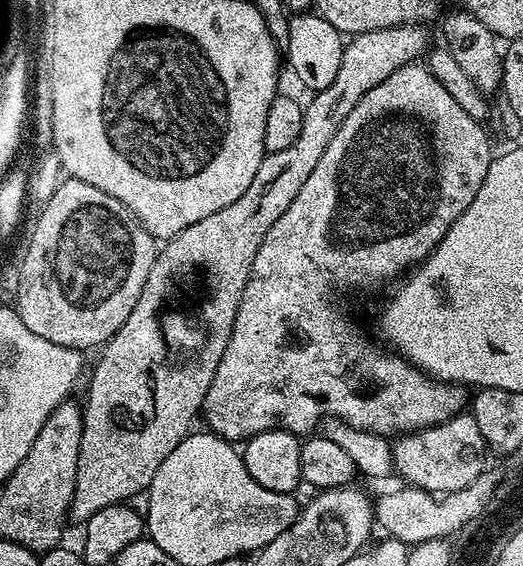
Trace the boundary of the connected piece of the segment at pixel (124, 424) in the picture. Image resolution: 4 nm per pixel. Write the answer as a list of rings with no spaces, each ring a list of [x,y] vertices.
[[[399,25],[356,34],[350,40],[353,42],[345,45],[343,59],[331,87],[316,90],[310,96],[313,98],[309,105],[307,101],[304,106],[299,139],[283,151],[266,153],[259,163],[259,171],[255,171],[255,179],[251,179],[251,187],[247,187],[235,203],[227,203],[227,207],[215,211],[215,215],[207,215],[207,219],[191,223],[191,227],[179,231],[179,235],[168,238],[158,248],[151,275],[147,275],[147,283],[143,283],[143,291],[139,291],[139,299],[135,299],[135,307],[131,315],[127,315],[127,323],[123,323],[113,338],[105,342],[100,350],[101,358],[89,377],[89,394],[83,400],[78,475],[74,499],[69,507],[72,520],[74,517],[78,523],[84,523],[95,515],[95,511],[103,511],[103,507],[133,499],[129,497],[141,497],[148,490],[151,479],[155,479],[155,471],[159,471],[163,459],[167,459],[167,455],[179,447],[181,440],[189,436],[194,428],[193,416],[202,412],[205,395],[229,342],[237,304],[251,273],[251,263],[255,263],[259,243],[263,243],[267,231],[271,231],[279,215],[295,203],[295,195],[303,191],[303,183],[307,183],[311,171],[315,171],[323,151],[327,151],[327,143],[335,139],[335,131],[339,131],[343,119],[351,115],[355,103],[359,103],[371,87],[379,87],[387,75],[395,75],[399,67],[416,62],[420,58],[417,56],[426,52],[425,44],[429,37],[425,32],[419,25]]]

